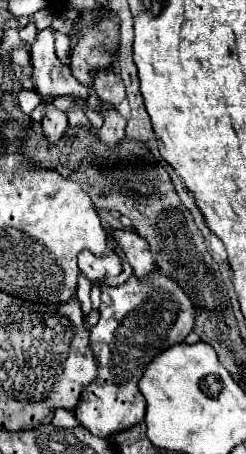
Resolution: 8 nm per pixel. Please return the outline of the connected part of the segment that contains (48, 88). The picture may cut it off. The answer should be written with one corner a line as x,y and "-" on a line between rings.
51,26
37,32
37,38
31,46
31,68
33,86
39,94
87,96
87,86
79,86
79,82
75,82
71,76
69,66
61,64
55,56
55,34

